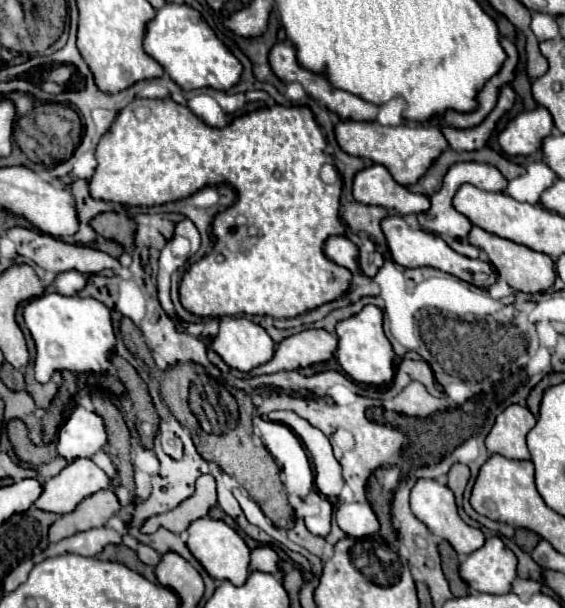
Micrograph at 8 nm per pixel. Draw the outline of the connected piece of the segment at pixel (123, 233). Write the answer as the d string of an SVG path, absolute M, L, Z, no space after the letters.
M106 212L96 216L96 234L122 244L126 250L134 248L134 230L136 230L136 224L130 218L130 226L128 226L126 214Z

